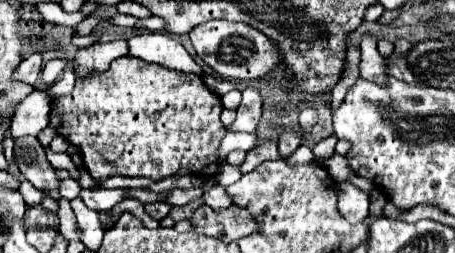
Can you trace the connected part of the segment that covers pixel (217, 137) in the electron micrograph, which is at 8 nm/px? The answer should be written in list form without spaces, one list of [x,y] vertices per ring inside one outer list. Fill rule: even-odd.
[[[123,56],[113,60],[105,72],[77,78],[69,96],[53,98],[49,126],[81,150],[83,166],[95,180],[105,180],[109,176],[143,176],[159,182],[175,176],[181,168],[207,180],[219,172],[217,148],[225,136],[225,126],[219,120],[221,110],[221,98],[211,92],[197,74],[149,64],[135,56]]]

